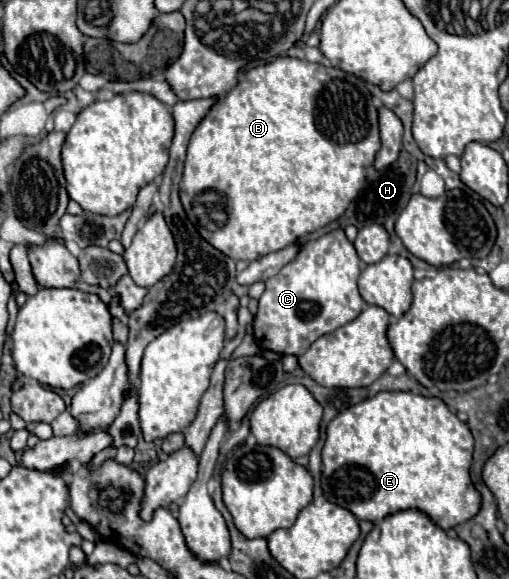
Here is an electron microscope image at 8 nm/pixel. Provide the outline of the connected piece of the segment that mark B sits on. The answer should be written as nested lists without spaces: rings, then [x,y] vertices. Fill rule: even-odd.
[[[281,56],[275,62],[269,62],[269,64],[243,72],[237,86],[223,100],[213,104],[209,114],[195,128],[191,142],[189,142],[189,150],[187,150],[183,180],[179,184],[181,202],[189,216],[189,222],[199,230],[199,234],[205,240],[209,240],[209,244],[213,244],[213,248],[217,248],[219,252],[223,252],[225,256],[235,258],[235,260],[245,260],[245,262],[259,260],[261,256],[265,256],[269,252],[277,252],[277,250],[293,244],[297,238],[305,236],[309,232],[315,232],[315,230],[327,226],[329,222],[337,220],[345,212],[349,202],[363,188],[367,168],[373,164],[379,148],[381,148],[381,142],[379,142],[379,128],[377,128],[377,108],[373,106],[373,98],[361,78],[357,78],[349,72],[343,72],[339,68],[333,68],[333,66],[323,66],[323,64],[313,64],[307,60],[291,58],[291,56]]]

